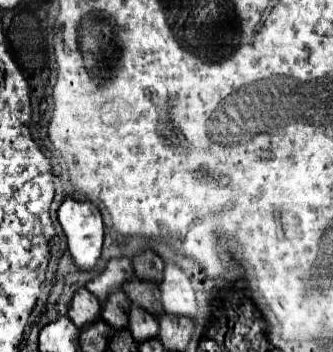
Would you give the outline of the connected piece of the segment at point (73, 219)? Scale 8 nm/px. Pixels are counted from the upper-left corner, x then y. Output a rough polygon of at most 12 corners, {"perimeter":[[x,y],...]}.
{"perimeter":[[66,196],[58,220],[80,270],[100,258],[104,224],[92,202]]}

